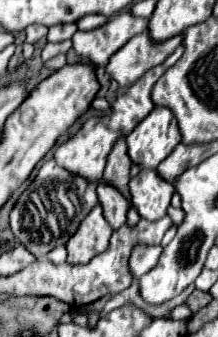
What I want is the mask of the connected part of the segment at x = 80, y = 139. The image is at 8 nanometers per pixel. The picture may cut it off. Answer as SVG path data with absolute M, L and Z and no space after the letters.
M180 45L162 65L150 69L150 73L142 75L124 95L120 95L112 104L110 113L102 115L102 117L90 117L88 121L84 121L84 125L78 129L78 133L74 133L68 141L64 141L56 151L54 151L54 161L64 167L66 171L74 173L74 175L80 175L80 177L90 177L90 181L100 181L102 179L102 173L104 173L104 167L106 167L106 157L108 153L112 151L114 143L120 139L120 137L126 137L130 135L130 131L142 121L142 117L146 117L152 109L154 109L154 103L150 101L150 91L152 91L152 85L164 75L166 69L170 69L184 53L184 47Z

